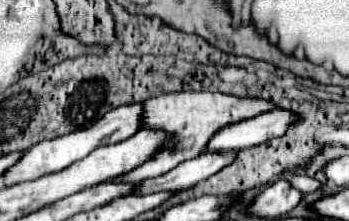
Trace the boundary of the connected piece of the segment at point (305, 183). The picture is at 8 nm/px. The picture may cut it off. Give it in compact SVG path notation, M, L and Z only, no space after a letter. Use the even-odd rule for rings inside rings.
M290 175L288 181L292 183L292 187L296 187L302 193L314 193L322 187L322 183L318 179L312 179L308 175Z

